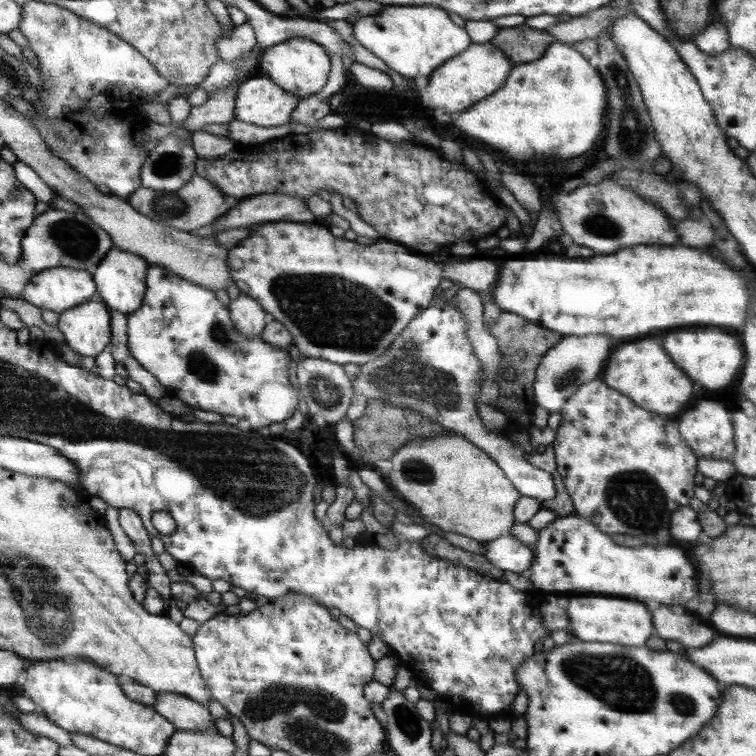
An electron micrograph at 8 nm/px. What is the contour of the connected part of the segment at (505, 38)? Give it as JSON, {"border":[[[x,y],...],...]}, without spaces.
{"border":[[[526,23],[500,28],[496,34],[489,43],[500,48],[512,60],[514,67],[540,59],[555,42],[552,33],[530,28]]]}

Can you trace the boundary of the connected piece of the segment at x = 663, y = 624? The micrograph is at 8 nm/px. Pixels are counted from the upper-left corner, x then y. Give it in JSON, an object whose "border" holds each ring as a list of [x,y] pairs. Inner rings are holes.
{"border":[[[654,606],[651,610],[656,634],[664,640],[676,640],[684,648],[700,648],[718,636],[708,624],[698,624],[690,616],[678,616],[668,606]]]}

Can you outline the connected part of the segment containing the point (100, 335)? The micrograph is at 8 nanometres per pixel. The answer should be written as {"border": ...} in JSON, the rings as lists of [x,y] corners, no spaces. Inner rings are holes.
{"border":[[[97,294],[85,304],[59,314],[58,328],[64,335],[65,344],[81,356],[95,358],[112,344],[112,314]]]}

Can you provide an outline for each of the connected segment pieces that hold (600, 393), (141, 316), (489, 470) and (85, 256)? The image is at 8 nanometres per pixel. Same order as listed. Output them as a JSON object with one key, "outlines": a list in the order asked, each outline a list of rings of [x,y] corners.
{"outlines":[[[[602,378],[582,384],[561,410],[562,423],[555,430],[556,440],[552,444],[558,474],[573,500],[576,514],[586,517],[602,532],[630,534],[644,541],[644,545],[660,540],[668,544],[674,540],[670,531],[671,516],[678,508],[689,504],[696,486],[693,477],[698,474],[698,457],[690,449],[682,432],[662,415],[650,412],[634,404],[625,394],[620,394]]],[[[151,265],[147,272],[147,294],[142,307],[127,316],[128,350],[140,367],[150,372],[164,386],[168,396],[184,402],[193,409],[237,416],[250,422],[252,430],[284,422],[298,406],[296,392],[286,376],[290,362],[289,350],[274,349],[260,337],[242,337],[228,310],[216,300],[214,291],[180,277],[160,265]]],[[[436,435],[428,440],[416,437],[389,461],[392,472],[383,476],[386,484],[425,522],[444,532],[456,532],[483,543],[508,533],[516,522],[514,508],[522,494],[485,450],[462,435]]],[[[50,208],[30,227],[24,240],[23,260],[33,268],[34,273],[56,267],[88,270],[90,266],[98,266],[113,246],[109,233],[81,210],[71,213]]]]}

